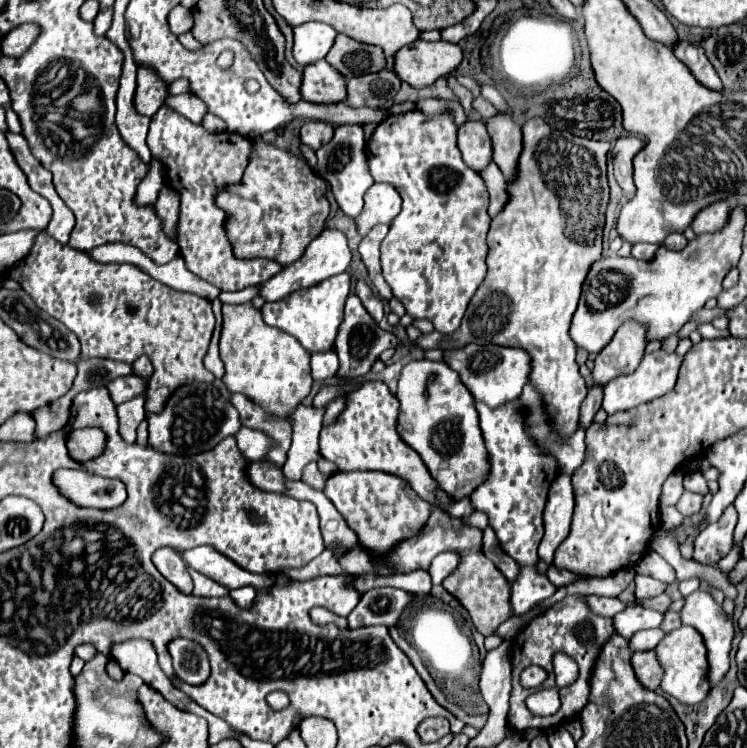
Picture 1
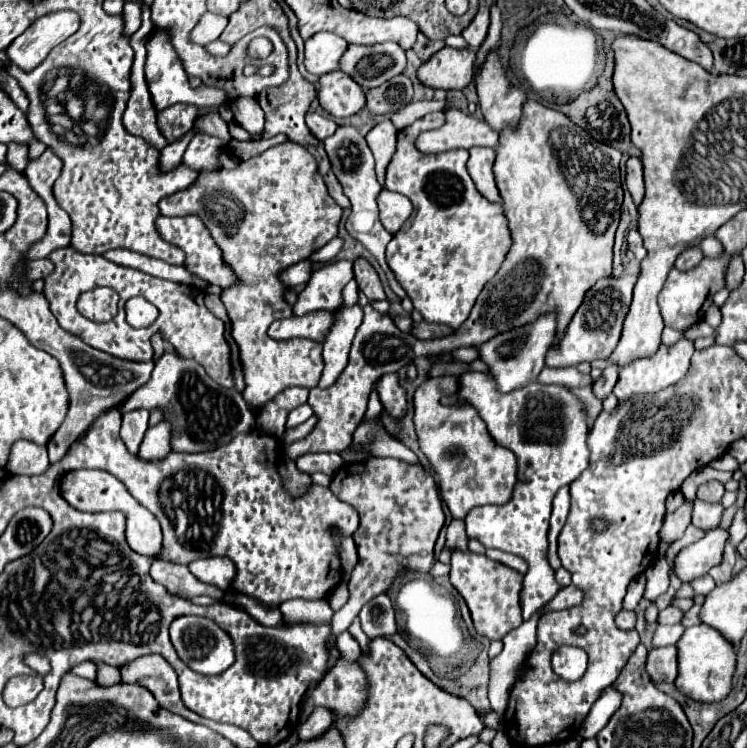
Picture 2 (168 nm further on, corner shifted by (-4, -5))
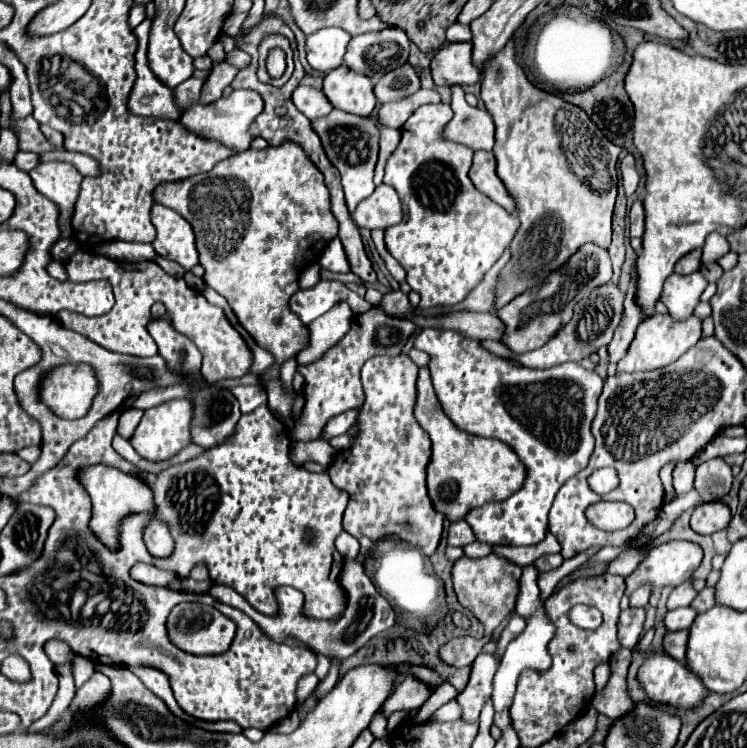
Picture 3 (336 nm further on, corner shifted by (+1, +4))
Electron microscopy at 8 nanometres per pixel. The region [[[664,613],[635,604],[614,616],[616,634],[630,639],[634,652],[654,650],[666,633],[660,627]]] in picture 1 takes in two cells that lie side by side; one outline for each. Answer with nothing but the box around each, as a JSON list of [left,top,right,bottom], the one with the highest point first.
[[614,604,664,639],[630,627,666,652]]

